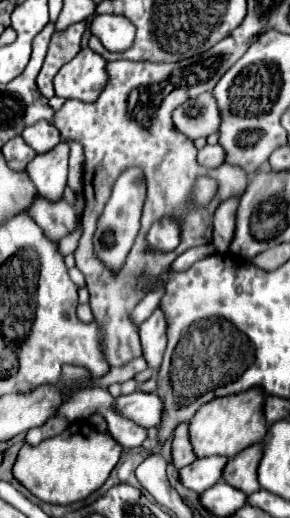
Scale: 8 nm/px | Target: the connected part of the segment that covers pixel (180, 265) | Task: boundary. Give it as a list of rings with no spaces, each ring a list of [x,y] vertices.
[[[206,244],[206,246],[190,248],[190,250],[186,250],[180,258],[176,258],[176,260],[172,262],[172,270],[174,270],[174,272],[188,270],[196,260],[202,260],[202,258],[206,258],[208,254],[212,256],[212,254],[216,254],[216,252],[218,252],[218,250],[216,250],[216,246],[214,246],[214,244]]]

